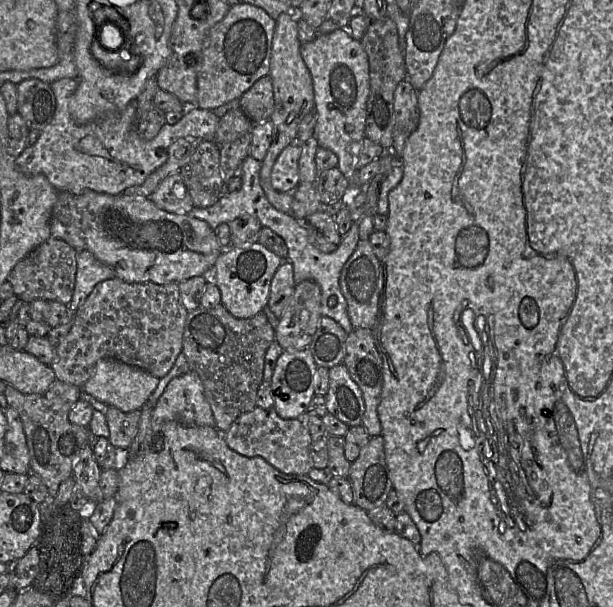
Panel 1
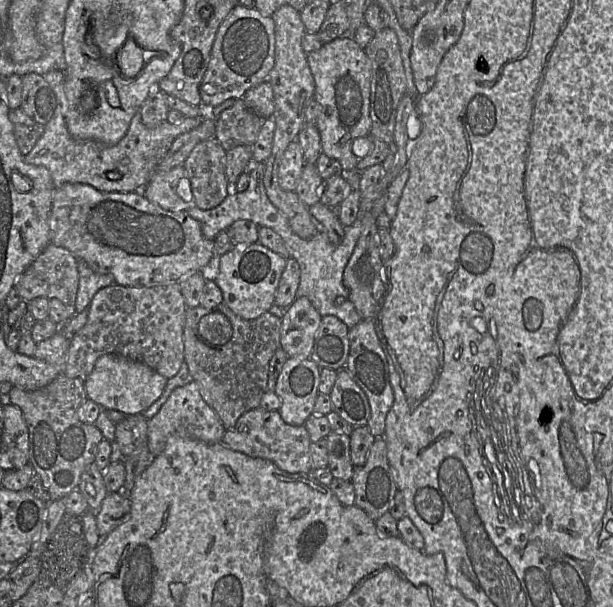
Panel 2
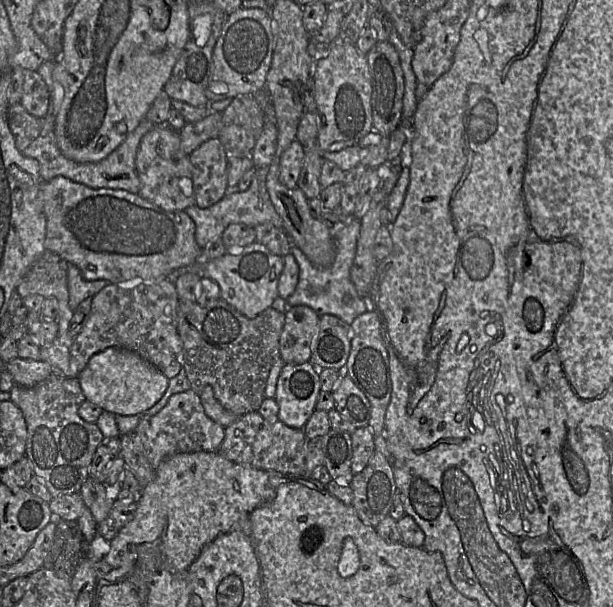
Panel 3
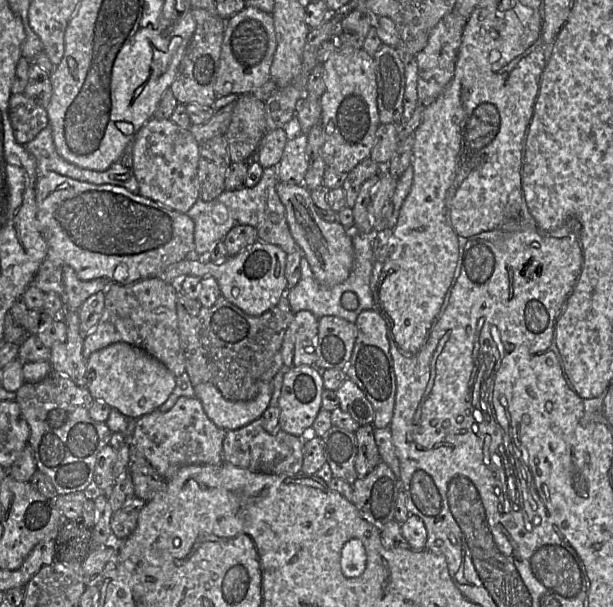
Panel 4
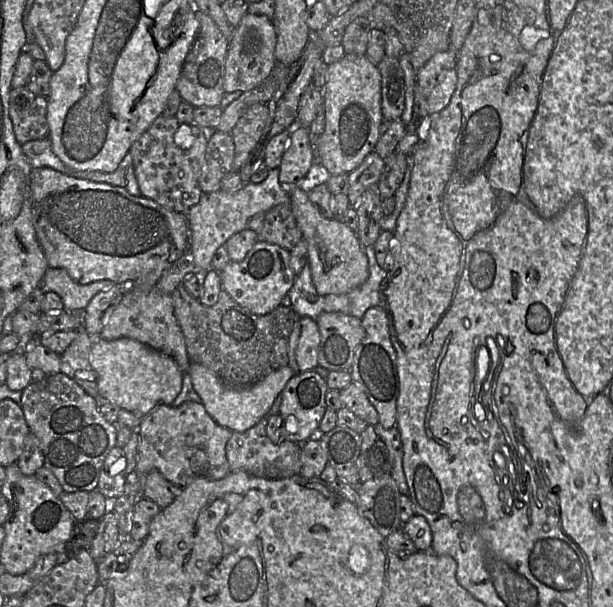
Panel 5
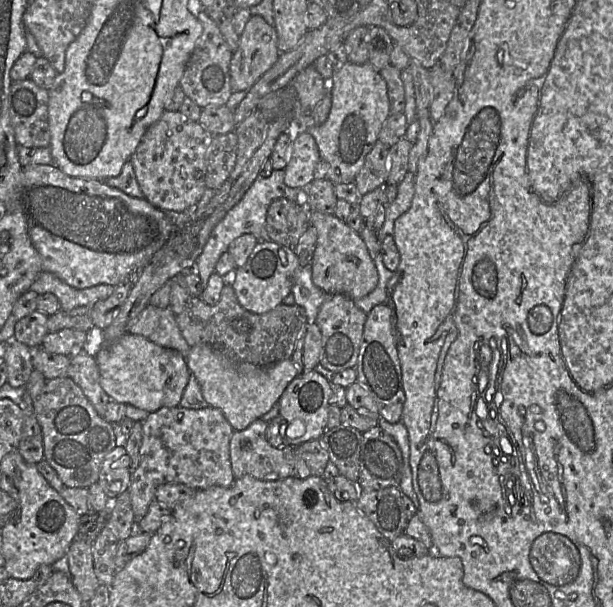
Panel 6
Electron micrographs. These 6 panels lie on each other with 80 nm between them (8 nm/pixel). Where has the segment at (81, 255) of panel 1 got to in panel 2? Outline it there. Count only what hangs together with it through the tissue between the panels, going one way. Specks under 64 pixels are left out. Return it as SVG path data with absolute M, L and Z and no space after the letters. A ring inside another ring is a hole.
M78 260L78 289L75 300L76 312L81 312L88 308L95 293L114 282L114 277L110 274L100 274L93 271L83 260Z

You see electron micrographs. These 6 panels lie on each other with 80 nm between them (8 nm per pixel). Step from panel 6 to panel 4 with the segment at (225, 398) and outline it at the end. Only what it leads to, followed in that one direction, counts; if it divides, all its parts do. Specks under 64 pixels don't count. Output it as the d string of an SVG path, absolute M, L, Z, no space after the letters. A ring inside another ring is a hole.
M272 381L260 389L258 395L250 401L230 401L223 397L216 386L211 383L201 383L194 387L195 396L201 401L203 409L213 423L226 431L236 430L246 426L262 417L264 411L270 406L272 398Z

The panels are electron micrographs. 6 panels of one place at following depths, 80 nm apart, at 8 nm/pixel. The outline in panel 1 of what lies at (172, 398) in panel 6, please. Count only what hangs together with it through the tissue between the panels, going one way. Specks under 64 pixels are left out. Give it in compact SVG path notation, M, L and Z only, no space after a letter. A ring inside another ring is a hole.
M103 358L97 362L92 376L82 389L108 406L116 407L123 412L132 412L140 410L148 402L159 381L159 378L143 369L130 366L116 359Z

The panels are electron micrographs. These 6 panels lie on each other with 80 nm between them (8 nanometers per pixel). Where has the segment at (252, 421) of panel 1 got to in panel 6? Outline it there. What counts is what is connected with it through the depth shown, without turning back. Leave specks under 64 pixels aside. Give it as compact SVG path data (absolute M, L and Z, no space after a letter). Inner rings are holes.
M258 419L246 429L233 432L230 439L229 454L235 480L246 475L263 481L276 481L294 476L295 447L284 445L281 448L275 448L270 445L266 439L267 427L268 422Z

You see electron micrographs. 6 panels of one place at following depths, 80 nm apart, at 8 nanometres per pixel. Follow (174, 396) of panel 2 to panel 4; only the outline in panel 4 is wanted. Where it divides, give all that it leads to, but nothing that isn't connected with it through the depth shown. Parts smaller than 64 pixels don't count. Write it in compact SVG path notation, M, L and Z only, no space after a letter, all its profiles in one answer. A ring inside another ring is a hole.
M180 397L175 405L165 411L156 409L135 421L132 444L144 455L156 472L166 481L184 466L188 465L218 465L224 462L222 456L223 440L226 430L217 427L206 415L201 401L197 397Z

